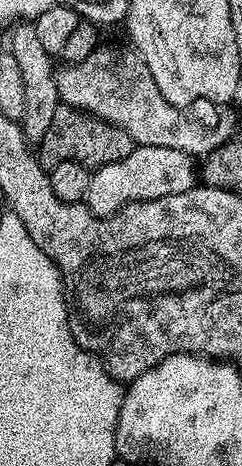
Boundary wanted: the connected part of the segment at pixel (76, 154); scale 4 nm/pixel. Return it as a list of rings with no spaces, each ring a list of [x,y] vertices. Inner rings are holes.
[[[61,104],[49,123],[45,136],[37,144],[37,157],[44,170],[48,172],[57,168],[57,164],[65,164],[65,160],[73,160],[88,168],[98,168],[105,164],[113,164],[113,160],[129,156],[129,152],[135,147],[135,141],[121,128],[89,112]]]

